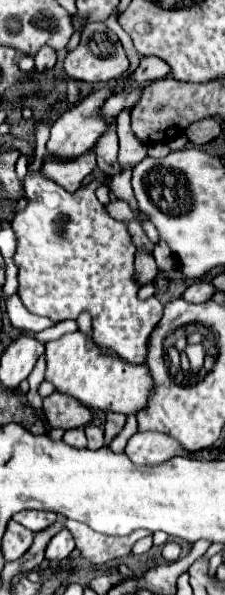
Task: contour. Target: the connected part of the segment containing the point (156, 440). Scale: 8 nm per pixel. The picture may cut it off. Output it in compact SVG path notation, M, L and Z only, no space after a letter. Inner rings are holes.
M137 432L129 438L125 454L131 462L141 466L159 466L175 456L195 458L195 454L183 450L175 438L159 432Z

